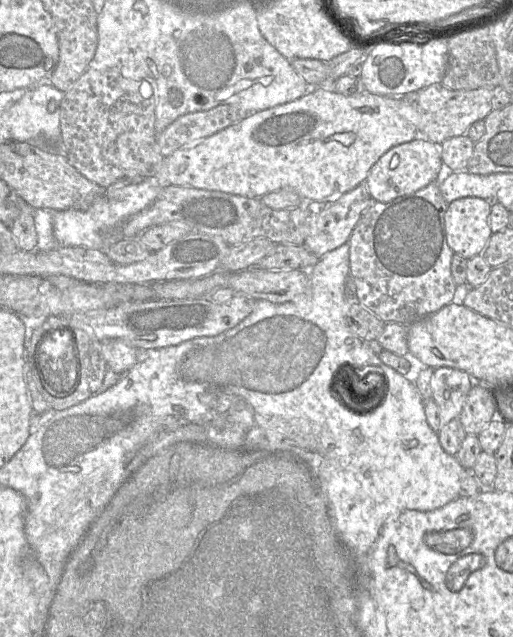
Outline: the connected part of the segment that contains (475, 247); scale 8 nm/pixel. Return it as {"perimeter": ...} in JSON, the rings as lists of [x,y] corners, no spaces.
{"perimeter":[[[464,197],[449,203],[444,216],[444,226],[449,247],[454,253],[470,259],[481,255],[492,231],[489,223],[492,201],[478,197]]]}

